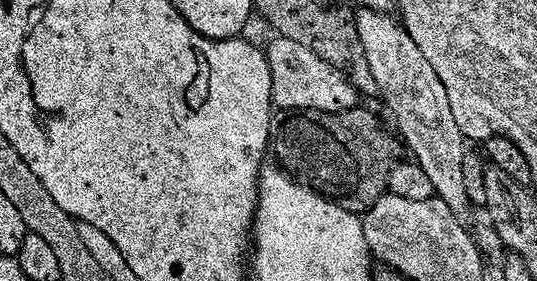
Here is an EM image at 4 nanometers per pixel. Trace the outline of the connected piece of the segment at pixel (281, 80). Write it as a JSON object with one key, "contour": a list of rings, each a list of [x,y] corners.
{"contour":[[[276,36],[266,47],[270,82],[272,83],[272,102],[277,109],[285,108],[285,113],[293,112],[325,112],[326,114],[342,114],[354,110],[361,103],[361,89],[357,88],[345,73],[330,66],[314,50],[306,50],[306,46],[298,42],[290,42],[290,38]]]}

